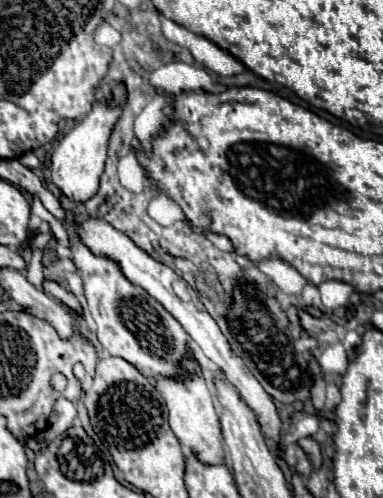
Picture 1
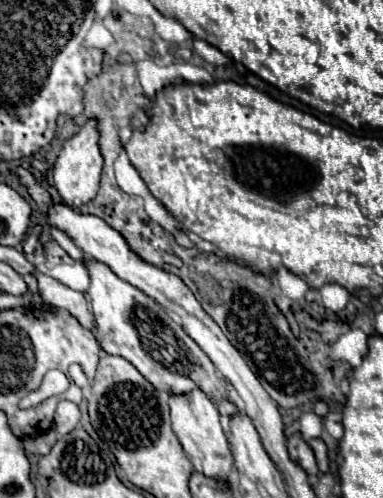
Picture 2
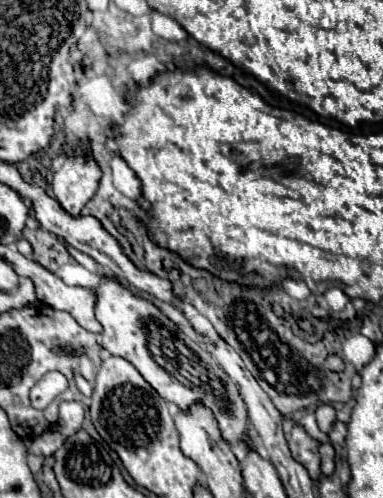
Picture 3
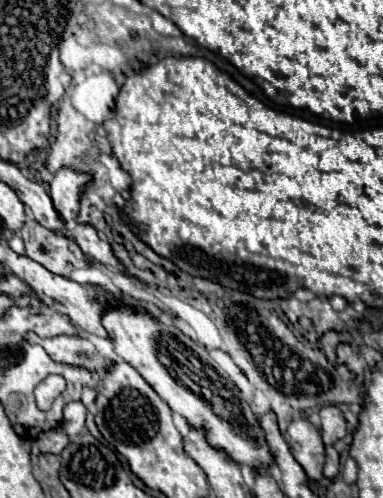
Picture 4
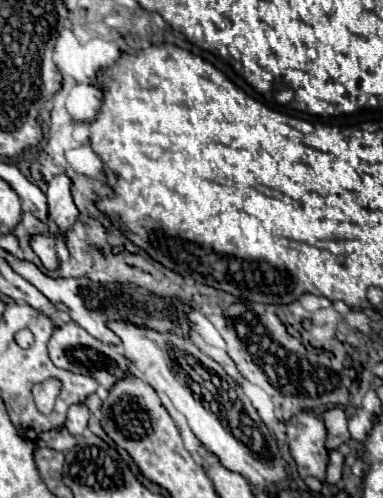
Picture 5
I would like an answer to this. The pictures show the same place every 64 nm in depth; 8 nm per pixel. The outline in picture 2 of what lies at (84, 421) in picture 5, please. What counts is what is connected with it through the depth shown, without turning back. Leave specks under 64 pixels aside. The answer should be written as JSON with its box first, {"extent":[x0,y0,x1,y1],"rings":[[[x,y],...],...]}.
{"extent":[54,400,80,434],"rings":[[[60,400],[54,416],[54,430],[58,434],[70,434],[80,422],[80,408],[74,402]]]}

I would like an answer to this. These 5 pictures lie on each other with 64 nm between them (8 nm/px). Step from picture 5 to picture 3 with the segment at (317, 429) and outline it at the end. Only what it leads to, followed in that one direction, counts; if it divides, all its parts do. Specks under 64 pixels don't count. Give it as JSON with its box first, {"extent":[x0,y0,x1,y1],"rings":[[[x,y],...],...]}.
{"extent":[288,424,322,482],"rings":[[[296,424],[290,432],[288,446],[292,450],[292,456],[308,470],[310,478],[316,482],[322,476],[322,472],[320,472],[320,452],[318,452],[320,442],[314,440],[312,436],[308,436],[304,426]]]}

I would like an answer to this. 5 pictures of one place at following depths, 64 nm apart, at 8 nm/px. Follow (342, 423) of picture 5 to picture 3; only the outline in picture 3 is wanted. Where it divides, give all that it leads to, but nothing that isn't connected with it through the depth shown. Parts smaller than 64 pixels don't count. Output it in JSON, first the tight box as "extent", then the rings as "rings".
{"extent":[316,404,338,434],"rings":[[[322,404],[322,406],[318,406],[318,410],[316,410],[316,418],[318,418],[318,426],[320,426],[320,430],[322,430],[324,434],[330,434],[332,426],[338,422],[338,418],[336,418],[336,410],[334,410],[330,404]]]}

